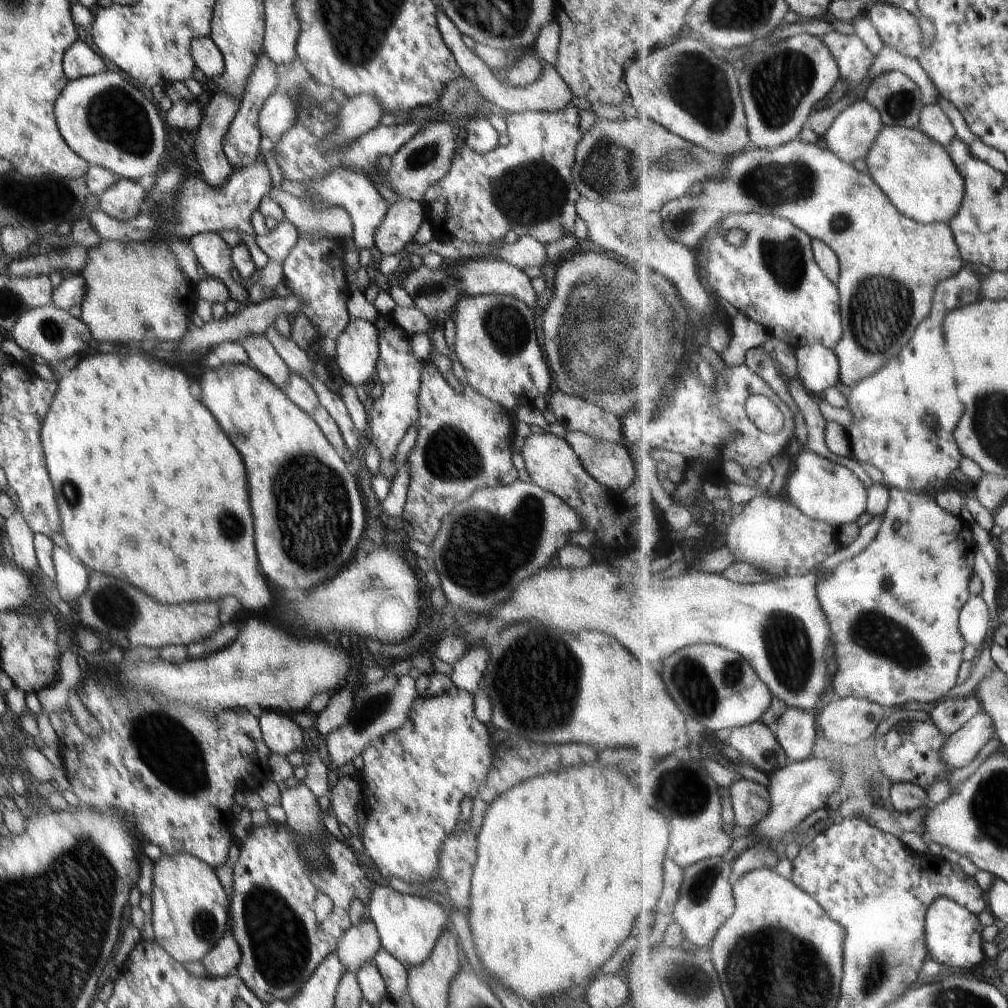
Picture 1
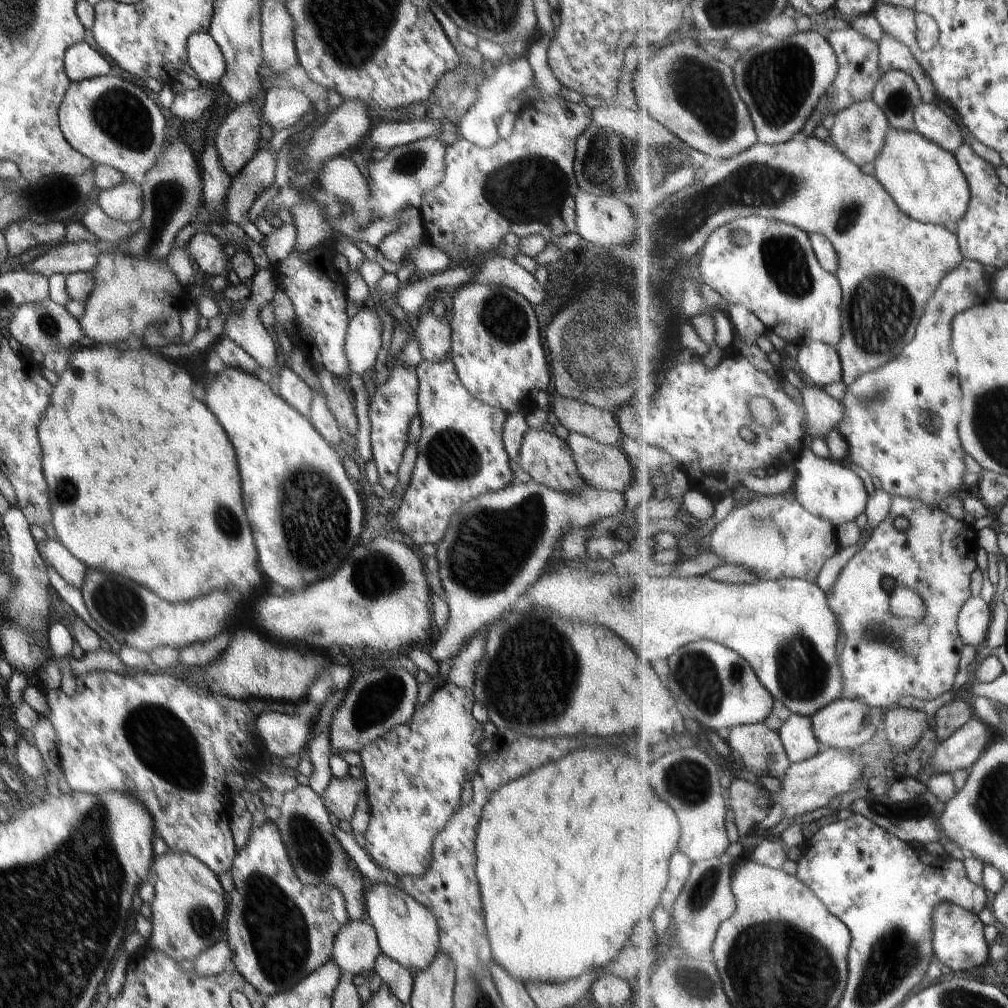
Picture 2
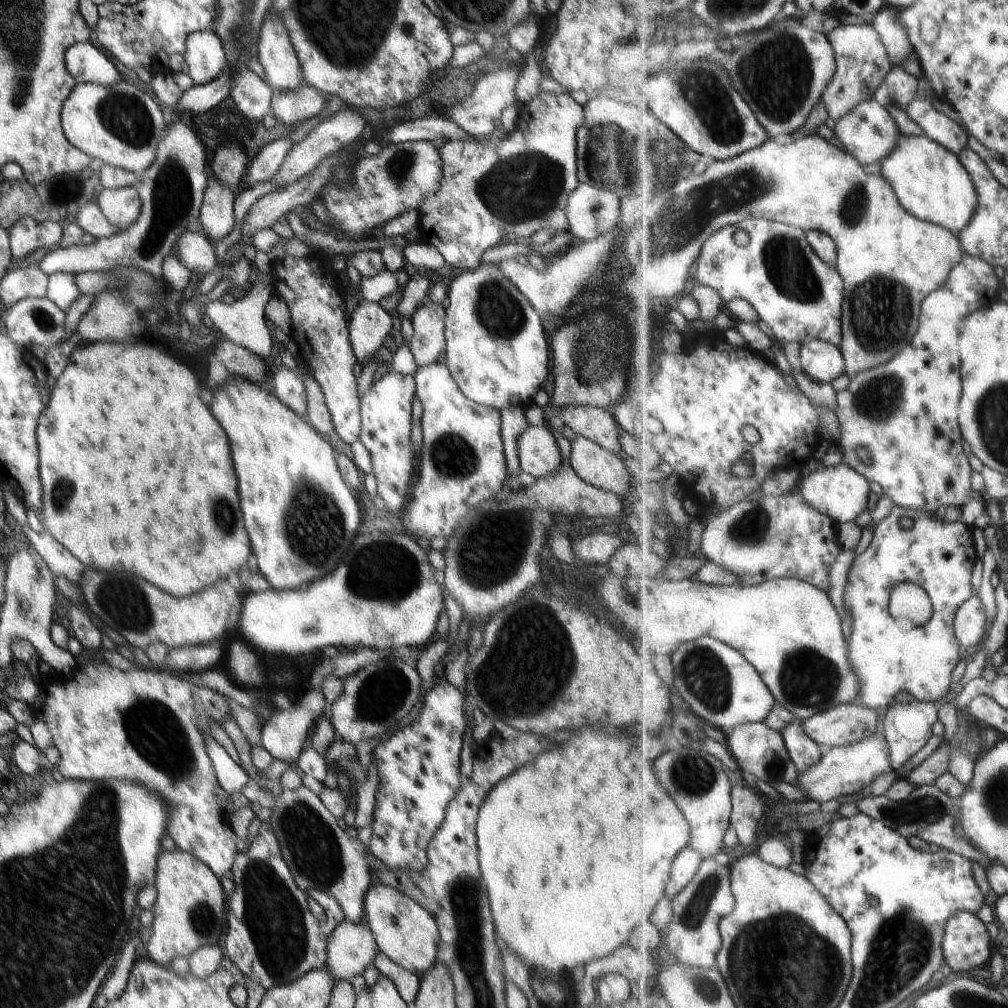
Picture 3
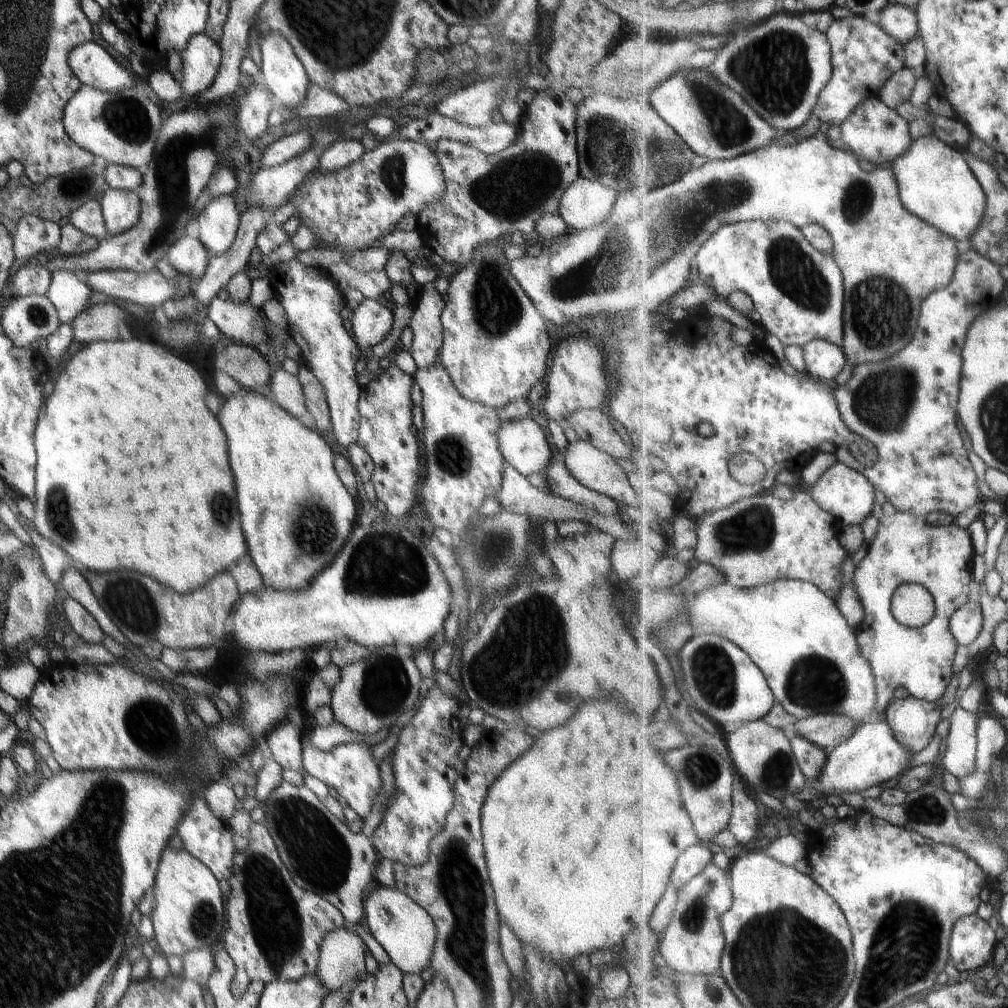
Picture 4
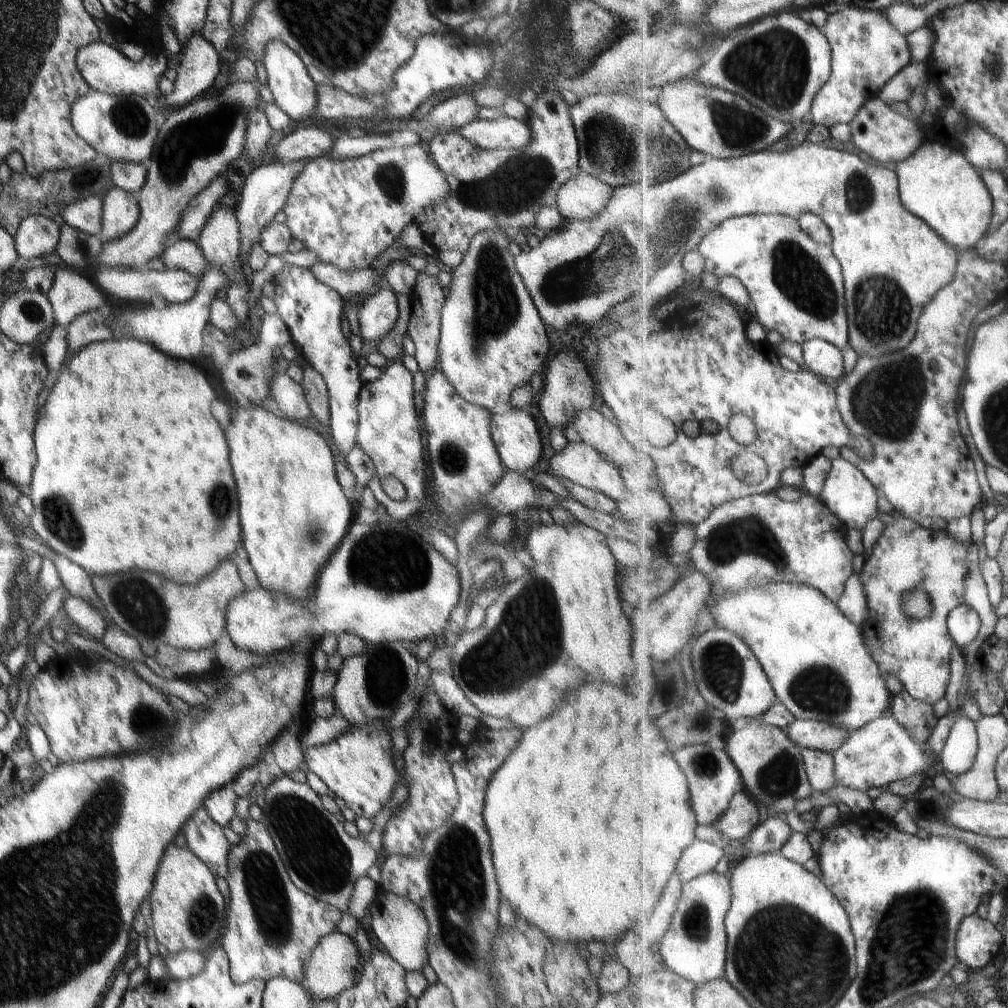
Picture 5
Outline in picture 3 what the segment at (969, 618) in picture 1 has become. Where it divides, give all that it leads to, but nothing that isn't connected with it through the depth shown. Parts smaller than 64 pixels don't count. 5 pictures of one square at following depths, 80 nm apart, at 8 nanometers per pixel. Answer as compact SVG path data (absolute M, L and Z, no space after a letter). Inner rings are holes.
M979 594L974 595L959 608L955 629L961 644L967 649L972 649L985 640L988 626L989 616Z

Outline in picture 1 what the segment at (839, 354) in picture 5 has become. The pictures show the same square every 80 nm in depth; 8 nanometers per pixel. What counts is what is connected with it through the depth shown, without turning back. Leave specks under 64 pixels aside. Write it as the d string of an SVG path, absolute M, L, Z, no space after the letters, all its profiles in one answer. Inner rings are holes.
M810 342L796 351L800 380L814 396L822 397L828 388L842 382L840 357L835 349Z

